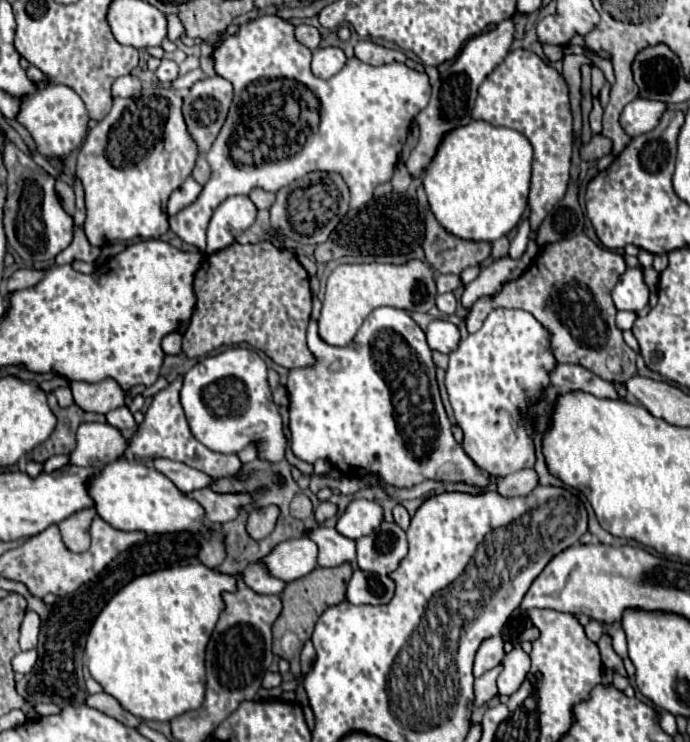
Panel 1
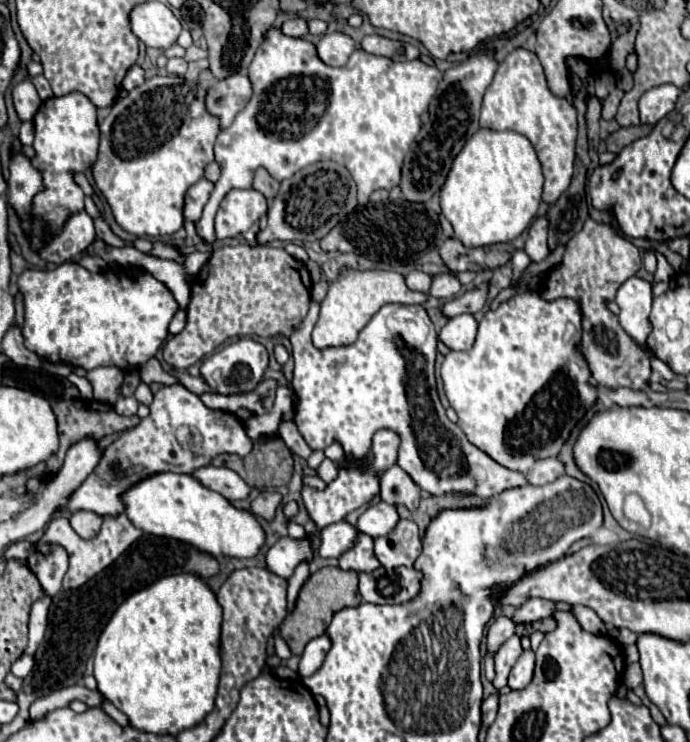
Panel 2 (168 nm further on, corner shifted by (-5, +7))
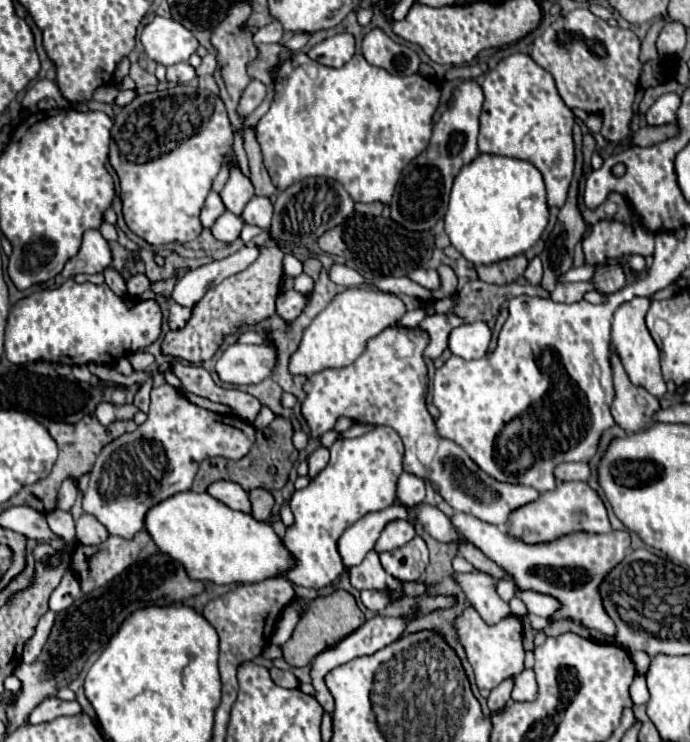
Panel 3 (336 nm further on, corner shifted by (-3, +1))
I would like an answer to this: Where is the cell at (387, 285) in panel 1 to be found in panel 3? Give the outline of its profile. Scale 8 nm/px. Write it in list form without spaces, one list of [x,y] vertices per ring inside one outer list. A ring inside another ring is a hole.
[[[349,288],[335,296],[335,300],[315,316],[303,332],[301,344],[289,360],[291,374],[311,376],[327,368],[343,368],[355,362],[367,348],[367,342],[381,334],[385,328],[395,326],[405,314],[405,304],[395,294],[377,290]]]

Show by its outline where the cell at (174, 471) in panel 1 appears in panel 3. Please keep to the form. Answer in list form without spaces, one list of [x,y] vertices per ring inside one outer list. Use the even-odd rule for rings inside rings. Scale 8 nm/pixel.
[[[213,482],[213,486],[209,486],[207,492],[213,498],[227,504],[231,510],[251,512],[251,502],[249,502],[247,492],[241,490],[241,486],[237,486],[235,482]]]

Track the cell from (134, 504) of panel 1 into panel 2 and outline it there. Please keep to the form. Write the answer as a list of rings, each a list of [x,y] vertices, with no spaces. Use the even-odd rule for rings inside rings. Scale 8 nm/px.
[[[159,472],[143,478],[121,494],[121,504],[135,528],[147,534],[167,536],[189,542],[201,552],[213,556],[225,554],[235,558],[251,558],[265,540],[265,532],[251,512],[231,506],[227,498],[199,484],[189,474]]]

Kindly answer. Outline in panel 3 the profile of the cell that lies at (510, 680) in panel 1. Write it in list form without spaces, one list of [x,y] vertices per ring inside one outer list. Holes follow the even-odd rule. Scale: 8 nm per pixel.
[[[523,670],[521,674],[517,674],[511,698],[515,702],[531,702],[537,698],[537,682],[533,670]]]

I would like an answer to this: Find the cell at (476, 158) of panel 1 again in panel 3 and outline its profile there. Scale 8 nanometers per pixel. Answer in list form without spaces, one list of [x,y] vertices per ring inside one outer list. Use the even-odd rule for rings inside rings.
[[[479,154],[455,178],[445,214],[445,230],[457,252],[471,264],[493,264],[527,252],[549,222],[541,172],[517,158]]]

